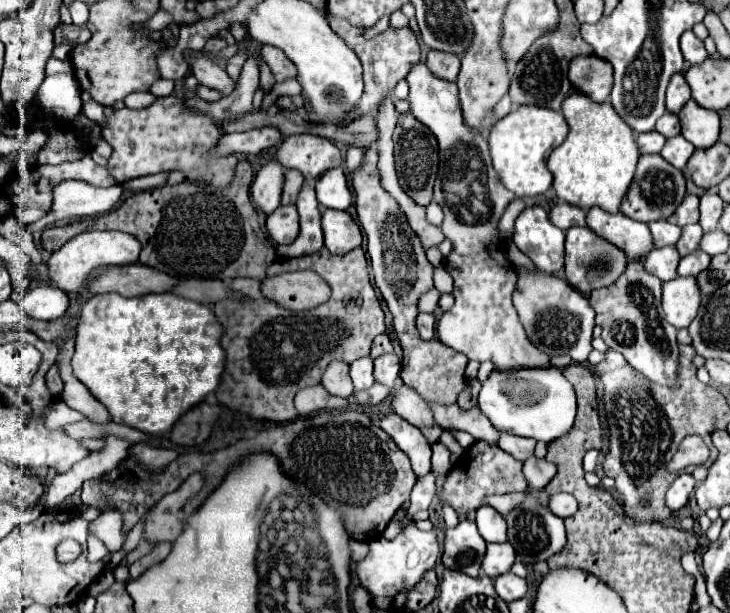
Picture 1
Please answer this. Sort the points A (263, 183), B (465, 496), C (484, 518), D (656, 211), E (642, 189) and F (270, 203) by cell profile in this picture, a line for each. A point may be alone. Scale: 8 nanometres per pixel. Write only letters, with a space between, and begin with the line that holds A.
A F
B
C
D E

